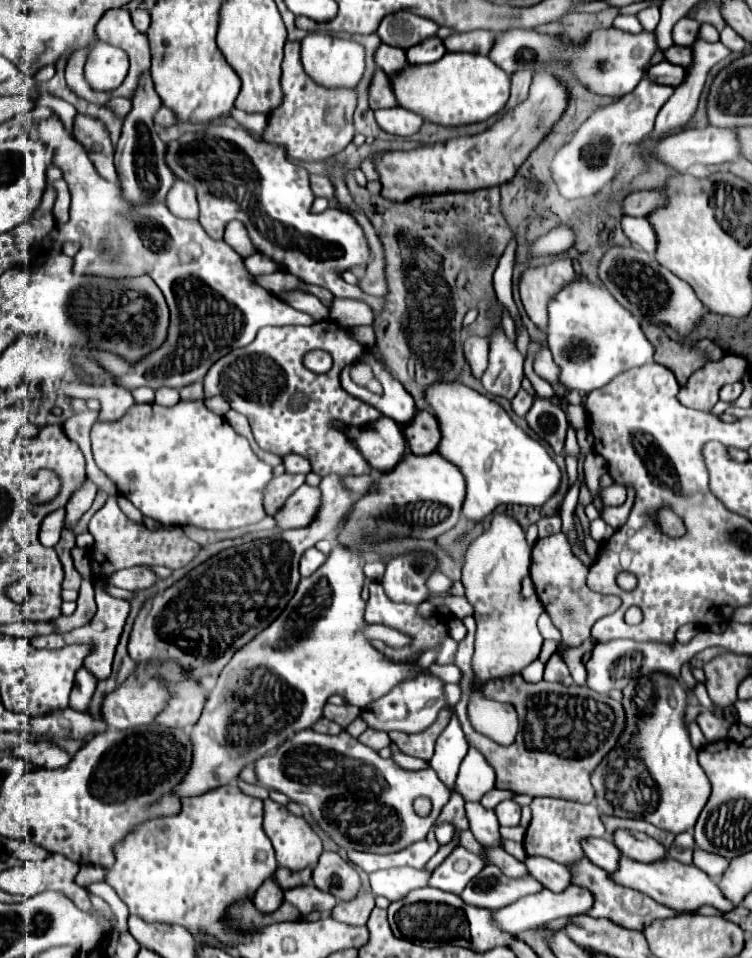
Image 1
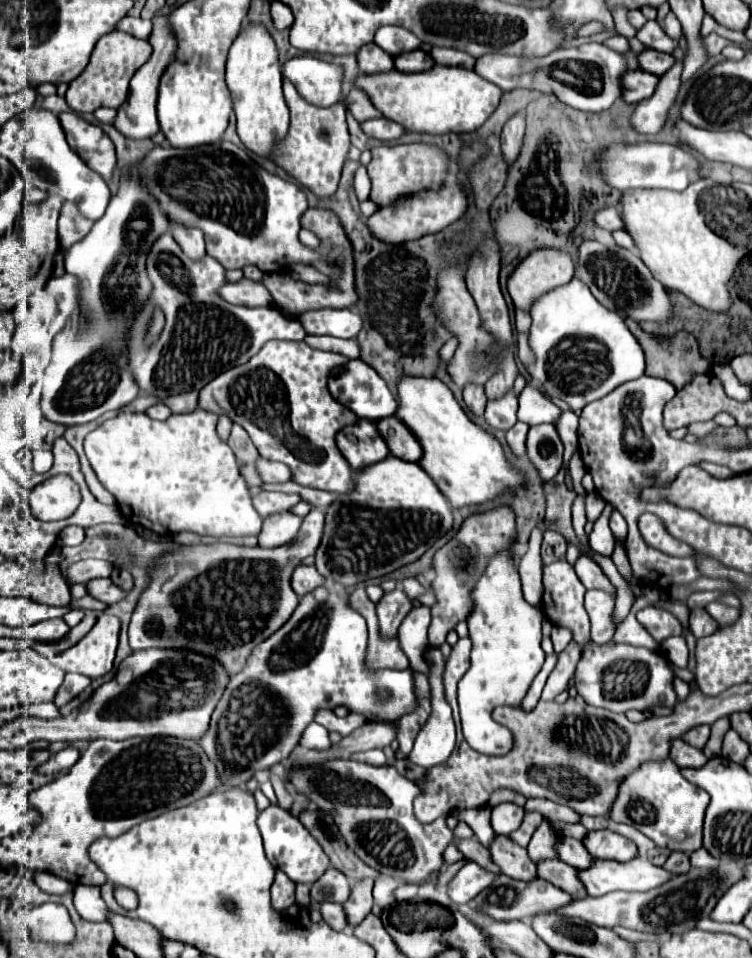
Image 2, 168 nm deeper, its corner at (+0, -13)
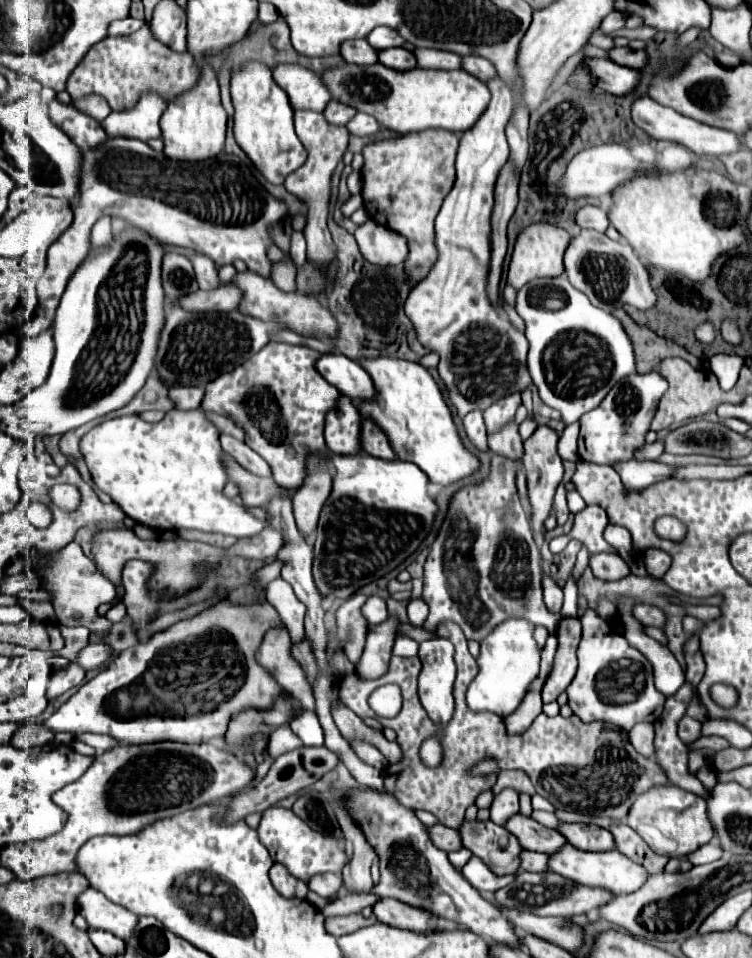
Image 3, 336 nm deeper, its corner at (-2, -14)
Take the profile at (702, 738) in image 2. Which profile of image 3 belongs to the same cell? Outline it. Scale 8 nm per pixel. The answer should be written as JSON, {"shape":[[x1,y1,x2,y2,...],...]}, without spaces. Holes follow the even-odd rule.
{"shape":[[683,716,679,726,677,726,677,732,679,732,679,738,689,744,693,740,697,740,701,736,701,722,695,720,695,718,689,718,689,716]]}

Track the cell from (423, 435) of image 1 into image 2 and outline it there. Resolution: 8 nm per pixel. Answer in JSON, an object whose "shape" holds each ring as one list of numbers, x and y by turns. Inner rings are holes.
{"shape":[[385,417,383,421,377,421,377,427,395,457,403,461,419,461,423,457,419,439,403,421,399,421,399,417]]}

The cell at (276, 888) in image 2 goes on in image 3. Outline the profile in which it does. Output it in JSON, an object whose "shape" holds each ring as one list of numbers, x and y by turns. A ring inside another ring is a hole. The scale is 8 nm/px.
{"shape":[[277,862,269,870,269,878,271,878,275,890,281,896,285,896,285,898,301,898,303,900,307,896,307,892,309,892,309,888,307,888,305,882,293,878,289,874,289,870,285,870,285,866,281,866]]}

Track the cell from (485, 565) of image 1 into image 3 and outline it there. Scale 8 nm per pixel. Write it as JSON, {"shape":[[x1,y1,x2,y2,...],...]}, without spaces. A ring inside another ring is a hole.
{"shape":[[507,620,481,642,481,654,477,658,479,674,467,690,467,704,471,710,489,710,499,716,509,716,517,710,527,686,539,674,539,648,533,630,535,626,527,620]]}

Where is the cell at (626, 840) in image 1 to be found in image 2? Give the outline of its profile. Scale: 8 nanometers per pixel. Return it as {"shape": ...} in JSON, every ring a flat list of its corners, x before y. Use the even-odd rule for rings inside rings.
{"shape":[[589,831,589,835,583,839,587,851,595,859,613,859,613,861,631,861,635,859,637,845,619,833,613,831]]}

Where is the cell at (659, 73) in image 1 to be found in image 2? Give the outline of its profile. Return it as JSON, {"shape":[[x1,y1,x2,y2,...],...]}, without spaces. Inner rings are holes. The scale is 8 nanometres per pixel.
{"shape":[[629,71,623,77,623,99,627,103,639,103,655,93,659,77,647,71]]}

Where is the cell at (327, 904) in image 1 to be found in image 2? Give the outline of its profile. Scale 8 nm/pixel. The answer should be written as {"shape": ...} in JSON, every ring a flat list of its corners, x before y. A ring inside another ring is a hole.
{"shape":[[325,901,321,903,321,915,323,915,323,921,329,923,335,931,343,931,347,927,347,919,345,919,341,905,333,905]]}

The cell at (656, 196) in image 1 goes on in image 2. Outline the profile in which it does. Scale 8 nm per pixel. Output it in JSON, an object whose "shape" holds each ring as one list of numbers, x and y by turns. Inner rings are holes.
{"shape":[[607,207,607,209,601,209,595,213,595,223,607,231,615,231,615,229,625,229,625,223,623,223,623,217,619,213,617,207]]}

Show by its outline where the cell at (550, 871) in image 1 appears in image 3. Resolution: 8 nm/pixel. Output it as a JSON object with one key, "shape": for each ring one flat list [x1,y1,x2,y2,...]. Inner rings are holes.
{"shape":[[463,820,457,832,461,834,463,848,479,856,495,874,505,876,519,870,521,846,503,826,497,826,491,820,485,820,485,824,479,820]]}

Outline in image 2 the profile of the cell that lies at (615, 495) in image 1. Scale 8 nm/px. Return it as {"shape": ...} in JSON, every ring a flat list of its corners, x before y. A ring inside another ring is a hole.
{"shape":[[617,509,611,513,609,527,611,527,611,531,613,531,613,535,615,535,617,539,625,541,625,537,627,537,627,523,623,521,623,515,621,515]]}

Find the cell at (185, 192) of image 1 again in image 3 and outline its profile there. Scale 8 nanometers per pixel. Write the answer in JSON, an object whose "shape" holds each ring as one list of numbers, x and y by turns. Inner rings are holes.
{"shape":[[197,254,197,256,191,256,191,262,193,262,195,274,197,274,197,282,199,282,201,290,213,290,213,288,221,286,219,278,217,278,215,262,211,258,207,258,203,254]]}

